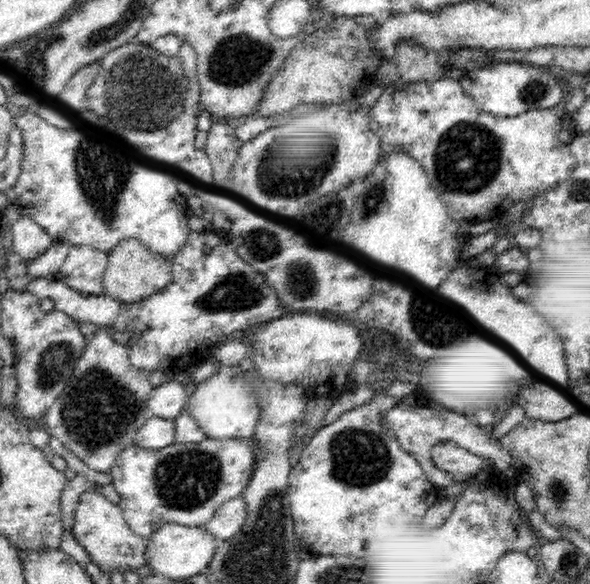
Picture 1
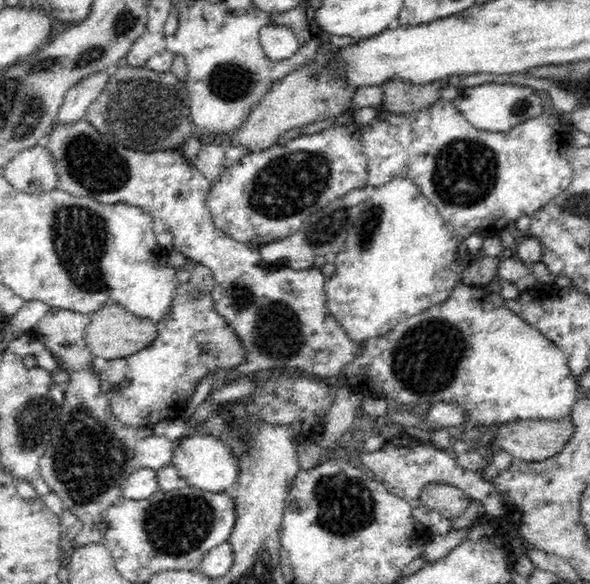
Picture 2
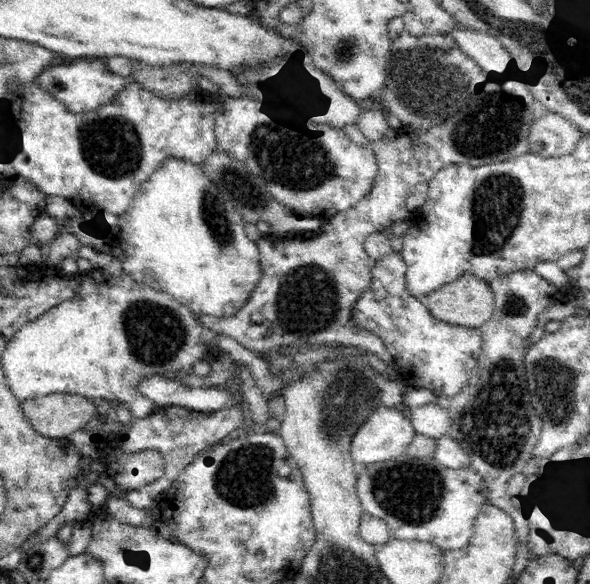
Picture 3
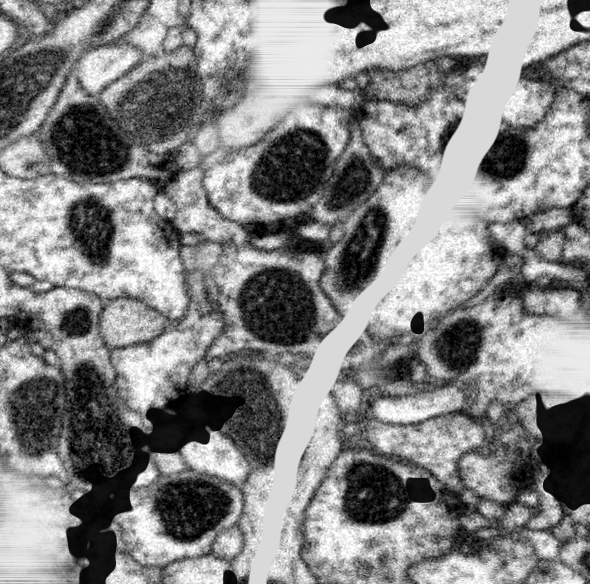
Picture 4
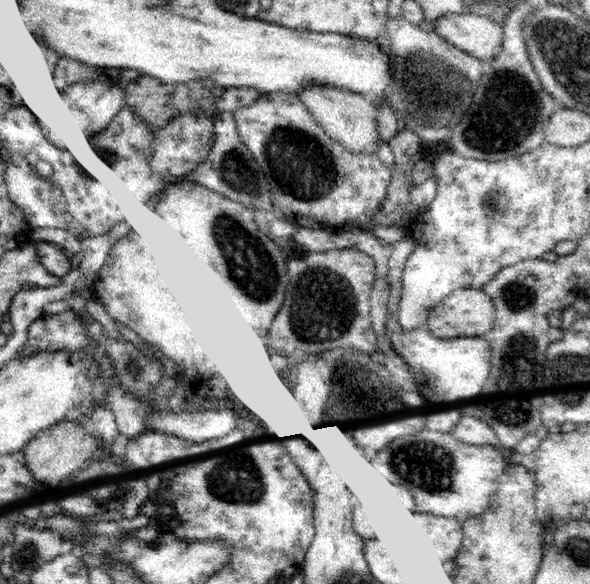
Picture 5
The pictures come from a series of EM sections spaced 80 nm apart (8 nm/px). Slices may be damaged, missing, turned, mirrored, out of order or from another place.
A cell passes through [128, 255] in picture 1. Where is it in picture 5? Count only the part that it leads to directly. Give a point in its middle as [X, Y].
[465, 314]

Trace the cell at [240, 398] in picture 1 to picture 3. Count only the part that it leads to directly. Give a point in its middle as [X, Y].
[386, 433]

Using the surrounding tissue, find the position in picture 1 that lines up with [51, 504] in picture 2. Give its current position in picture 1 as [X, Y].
[60, 458]

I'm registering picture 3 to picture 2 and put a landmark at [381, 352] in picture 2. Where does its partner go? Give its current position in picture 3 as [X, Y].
[200, 323]

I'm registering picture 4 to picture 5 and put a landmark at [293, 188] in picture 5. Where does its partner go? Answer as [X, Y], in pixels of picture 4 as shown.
[298, 193]

